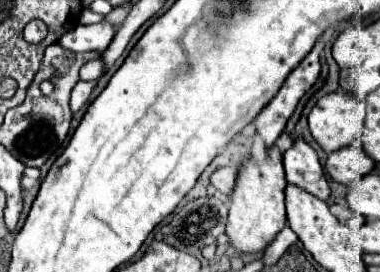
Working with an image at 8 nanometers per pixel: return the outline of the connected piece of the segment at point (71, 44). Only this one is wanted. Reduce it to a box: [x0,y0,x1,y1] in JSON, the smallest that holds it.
[57,23,115,53]

